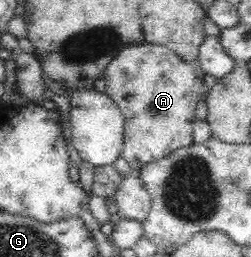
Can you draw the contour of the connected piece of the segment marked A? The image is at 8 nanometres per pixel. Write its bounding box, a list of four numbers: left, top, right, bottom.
[103,41,205,172]

